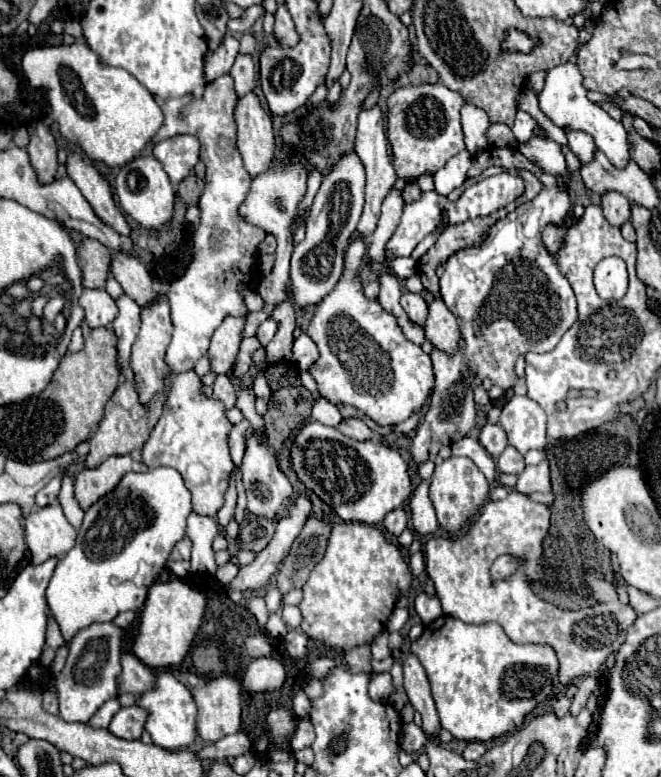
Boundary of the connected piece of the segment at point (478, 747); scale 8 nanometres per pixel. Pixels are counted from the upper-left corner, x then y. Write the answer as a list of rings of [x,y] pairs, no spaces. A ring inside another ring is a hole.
[[[468,743],[462,755],[464,755],[464,759],[476,761],[476,759],[480,759],[484,753],[486,753],[486,745],[484,745],[484,743]]]

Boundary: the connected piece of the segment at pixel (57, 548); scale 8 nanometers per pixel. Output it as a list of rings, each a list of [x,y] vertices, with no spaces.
[[[58,503],[30,513],[24,519],[24,529],[32,563],[44,563],[48,557],[62,557],[76,543],[76,529]]]

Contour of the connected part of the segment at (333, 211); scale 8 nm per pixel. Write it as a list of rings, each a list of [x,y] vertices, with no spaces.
[[[348,153],[336,163],[336,169],[324,177],[310,213],[306,217],[306,237],[294,247],[290,261],[290,301],[298,309],[318,305],[336,285],[344,271],[344,249],[356,231],[364,207],[364,167],[356,153]]]

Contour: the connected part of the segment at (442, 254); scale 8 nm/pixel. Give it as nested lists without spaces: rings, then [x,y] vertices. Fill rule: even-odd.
[[[492,213],[478,221],[464,221],[454,227],[446,227],[444,233],[438,237],[438,241],[426,251],[426,255],[420,259],[420,277],[424,283],[424,289],[432,293],[434,297],[440,295],[440,283],[436,275],[436,267],[446,263],[450,255],[480,245],[482,237],[490,231],[490,227],[498,221],[498,213]]]

